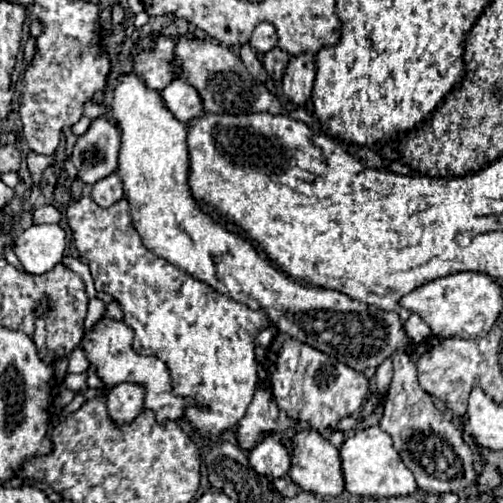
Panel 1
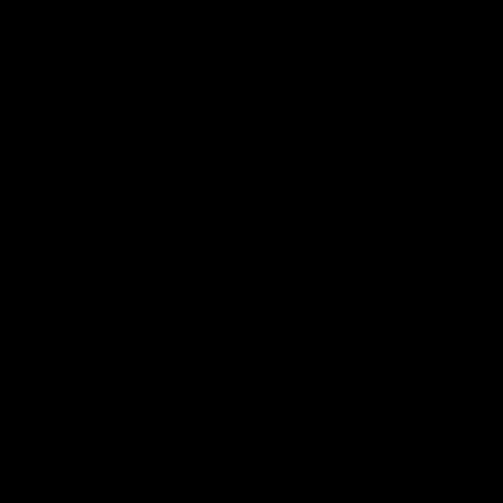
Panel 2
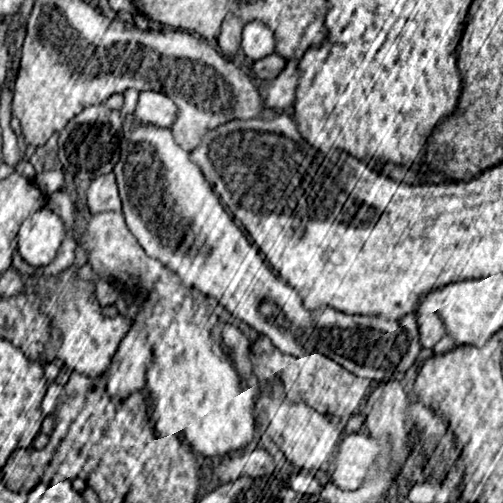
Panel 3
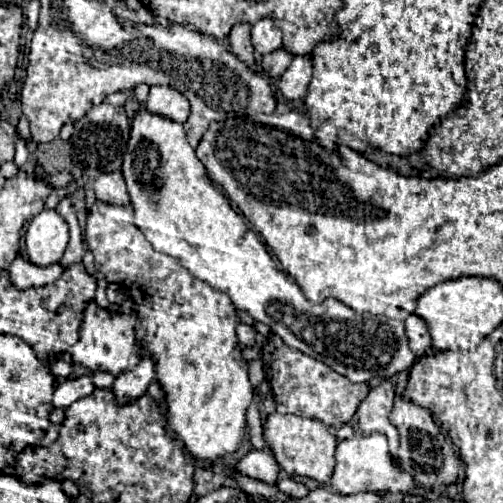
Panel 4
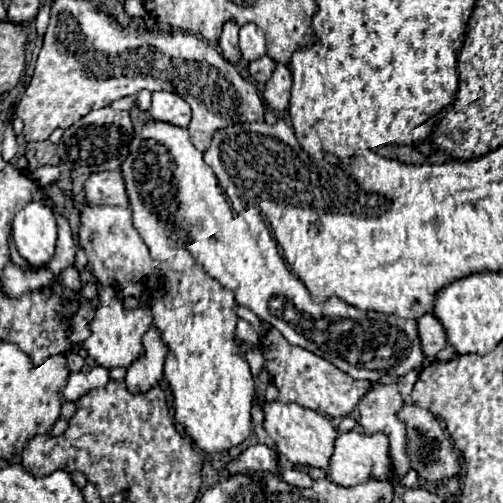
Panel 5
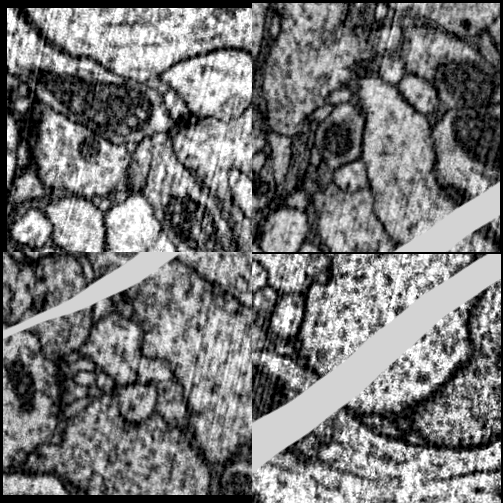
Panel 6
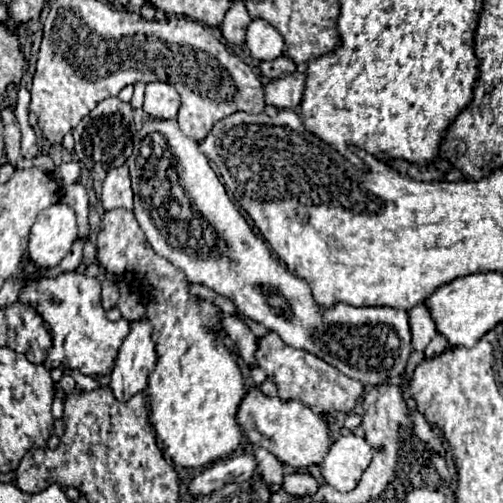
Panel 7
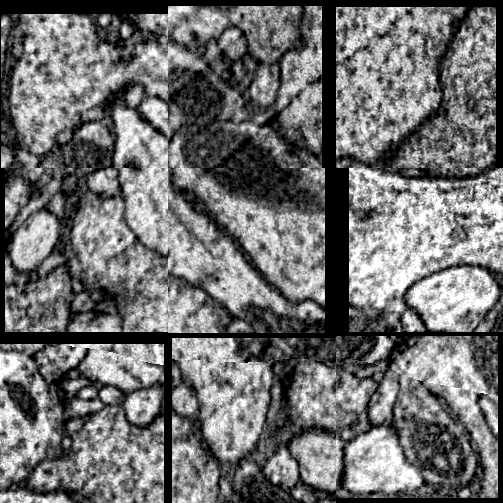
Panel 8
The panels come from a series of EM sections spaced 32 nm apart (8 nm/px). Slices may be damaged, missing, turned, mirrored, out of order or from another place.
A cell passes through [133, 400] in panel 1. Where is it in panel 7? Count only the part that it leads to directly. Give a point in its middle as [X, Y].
[137, 360]

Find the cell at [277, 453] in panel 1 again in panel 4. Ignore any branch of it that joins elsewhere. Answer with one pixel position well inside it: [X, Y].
[262, 464]

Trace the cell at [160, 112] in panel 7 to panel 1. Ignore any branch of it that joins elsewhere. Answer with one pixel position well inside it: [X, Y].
[186, 102]

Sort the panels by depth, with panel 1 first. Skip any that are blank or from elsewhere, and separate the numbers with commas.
1, 6, 8, 4, 5, 3, 7

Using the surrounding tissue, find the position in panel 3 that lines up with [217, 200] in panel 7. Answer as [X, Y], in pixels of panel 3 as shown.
[210, 208]

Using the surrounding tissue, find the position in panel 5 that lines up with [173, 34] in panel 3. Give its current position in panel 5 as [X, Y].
[181, 36]

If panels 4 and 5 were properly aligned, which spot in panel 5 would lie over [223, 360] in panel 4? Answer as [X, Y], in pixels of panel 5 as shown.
[226, 356]

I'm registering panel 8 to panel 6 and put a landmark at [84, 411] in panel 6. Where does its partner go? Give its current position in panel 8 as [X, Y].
[89, 425]

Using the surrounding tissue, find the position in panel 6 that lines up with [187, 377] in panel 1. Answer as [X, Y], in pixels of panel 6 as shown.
[198, 386]

